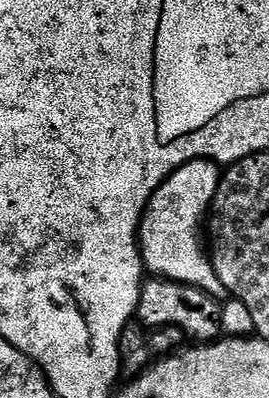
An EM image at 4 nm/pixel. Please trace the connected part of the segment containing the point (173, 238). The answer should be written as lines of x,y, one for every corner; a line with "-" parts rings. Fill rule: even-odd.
193,160
177,168
152,194
138,230
142,263
151,277
196,286
210,296
227,295
226,287
216,278
203,233
198,233
198,223
207,219
222,174
223,169
212,160

